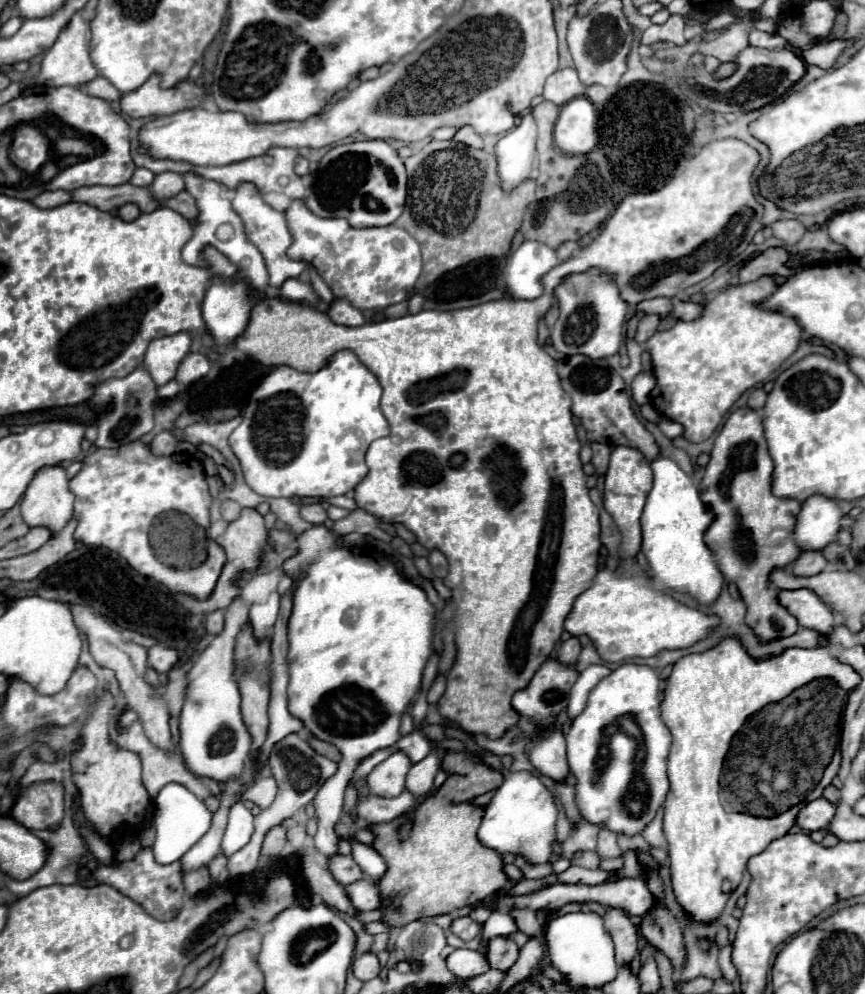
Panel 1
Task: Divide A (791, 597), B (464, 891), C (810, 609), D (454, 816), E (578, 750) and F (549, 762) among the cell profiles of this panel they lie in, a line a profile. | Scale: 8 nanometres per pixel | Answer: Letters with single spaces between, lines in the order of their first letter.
A C
B D
E
F

